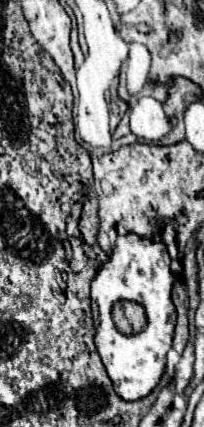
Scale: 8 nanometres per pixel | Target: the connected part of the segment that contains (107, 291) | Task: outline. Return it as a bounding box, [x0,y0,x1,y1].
[91,235,175,401]

